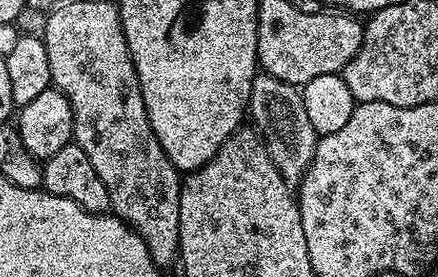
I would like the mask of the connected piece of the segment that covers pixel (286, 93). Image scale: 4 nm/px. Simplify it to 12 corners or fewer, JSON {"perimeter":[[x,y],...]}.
{"perimeter":[[256,75],[247,112],[284,183],[298,185],[317,133],[302,91]]}

